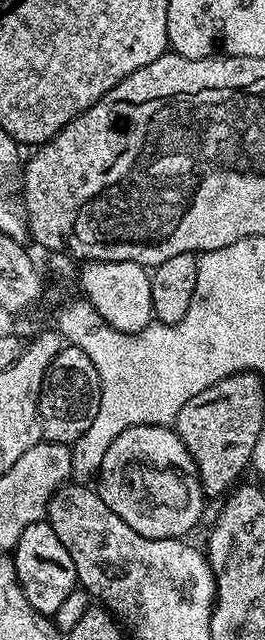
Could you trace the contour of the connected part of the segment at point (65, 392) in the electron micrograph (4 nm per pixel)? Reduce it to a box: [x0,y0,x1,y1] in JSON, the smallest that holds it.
[40,346,100,444]

